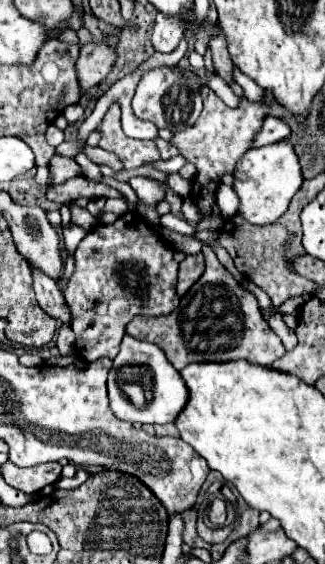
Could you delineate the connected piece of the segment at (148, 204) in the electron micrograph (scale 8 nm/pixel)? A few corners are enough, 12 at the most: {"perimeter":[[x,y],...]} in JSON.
{"perimeter":[[133,176],[127,180],[139,198],[137,212],[159,226],[155,206],[165,200],[165,184]]}

